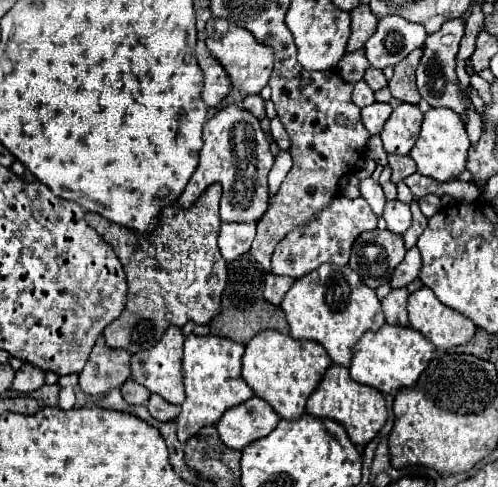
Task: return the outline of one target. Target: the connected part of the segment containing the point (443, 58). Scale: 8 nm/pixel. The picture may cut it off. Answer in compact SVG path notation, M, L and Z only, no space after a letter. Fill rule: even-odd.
M464 18L448 20L436 34L430 34L430 40L426 40L426 46L424 46L424 56L416 70L416 78L418 78L420 96L432 108L450 108L462 118L464 124L468 124L470 106L460 96L460 82L456 76L456 54L458 54L458 44L462 36L464 36Z

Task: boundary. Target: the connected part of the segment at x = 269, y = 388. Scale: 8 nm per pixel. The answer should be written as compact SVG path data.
M264 330L246 344L242 358L242 376L254 394L266 400L280 418L296 420L304 414L308 396L320 384L332 360L326 350L312 340L294 340L276 330Z

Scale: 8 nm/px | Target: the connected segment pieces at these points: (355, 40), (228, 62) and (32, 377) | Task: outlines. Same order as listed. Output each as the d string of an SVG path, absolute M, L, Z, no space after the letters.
M360 4L350 14L352 14L352 34L350 34L346 52L354 52L354 50L364 48L368 38L376 32L376 24L378 24L378 18L370 12L370 6Z
M212 18L206 22L206 46L208 50L218 58L220 64L224 64L232 86L242 88L248 94L260 94L260 90L268 84L268 78L272 74L274 64L274 50L266 44L260 44L252 32L246 28L238 28L236 24L230 24L224 18Z
M24 364L14 378L14 390L18 392L32 392L44 386L44 372L32 364Z

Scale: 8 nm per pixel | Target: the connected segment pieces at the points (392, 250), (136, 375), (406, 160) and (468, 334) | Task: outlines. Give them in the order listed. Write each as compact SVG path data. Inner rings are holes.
M388 230L364 232L352 248L350 268L362 278L370 288L378 288L392 280L394 268L404 258L404 240Z
M170 326L162 340L138 354L132 356L132 380L146 386L152 394L162 396L170 404L182 404L184 402L184 384L182 384L182 344L186 336L178 326Z
M390 154L388 156L388 166L392 168L392 180L394 182L400 182L406 176L416 172L416 164L414 164L414 160L410 156L394 156L394 154Z
M420 288L408 296L408 316L410 326L440 350L466 344L476 332L472 320L444 306L430 288Z

